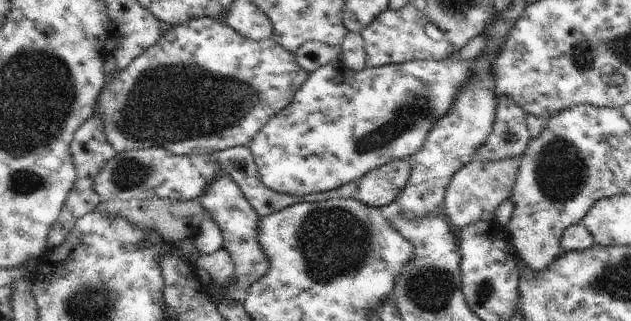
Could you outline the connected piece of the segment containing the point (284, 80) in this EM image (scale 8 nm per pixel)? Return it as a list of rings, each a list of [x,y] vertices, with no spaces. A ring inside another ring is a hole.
[[[201,17],[193,19],[184,25],[165,28],[158,42],[149,47],[143,54],[132,60],[122,71],[119,71],[112,81],[102,88],[99,93],[96,112],[102,117],[104,133],[110,144],[118,153],[129,149],[146,149],[152,146],[163,147],[176,155],[210,155],[231,147],[247,145],[255,138],[255,135],[265,126],[269,119],[283,110],[293,99],[299,87],[309,78],[309,73],[303,70],[296,61],[296,56],[279,46],[273,39],[254,41],[241,36],[229,25],[220,23],[217,19]]]

